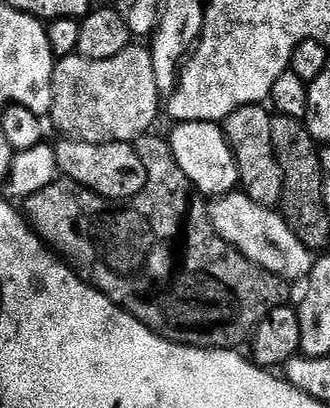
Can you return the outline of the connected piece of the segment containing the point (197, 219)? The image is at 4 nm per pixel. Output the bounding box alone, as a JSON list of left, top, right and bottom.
[25,133,288,349]

